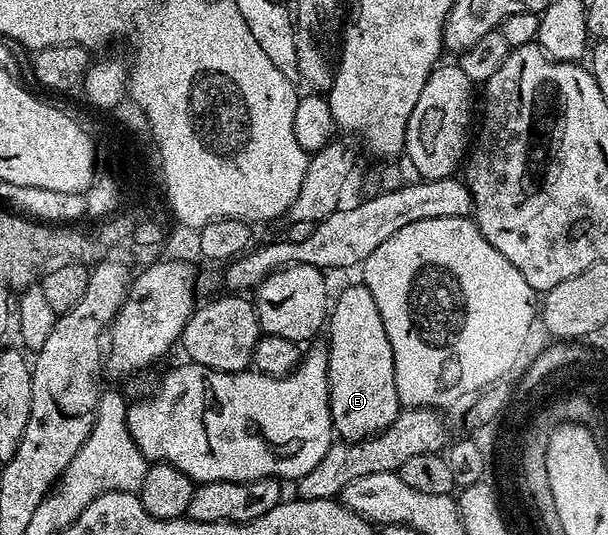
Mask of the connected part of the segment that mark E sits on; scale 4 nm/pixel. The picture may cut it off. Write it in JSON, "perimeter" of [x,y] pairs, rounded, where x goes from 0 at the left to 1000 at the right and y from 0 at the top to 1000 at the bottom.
{"perimeter":[[[586,529],[559,544],[558,557],[553,563],[549,557],[543,572],[541,598],[536,602],[535,615],[536,630],[539,628],[538,637],[535,636],[535,650],[546,804],[566,826],[607,822],[641,798],[653,783],[660,759],[653,738],[646,649],[640,641],[640,626],[633,626],[633,604],[627,604],[627,581],[620,581],[620,559],[613,559],[602,533]]]}

